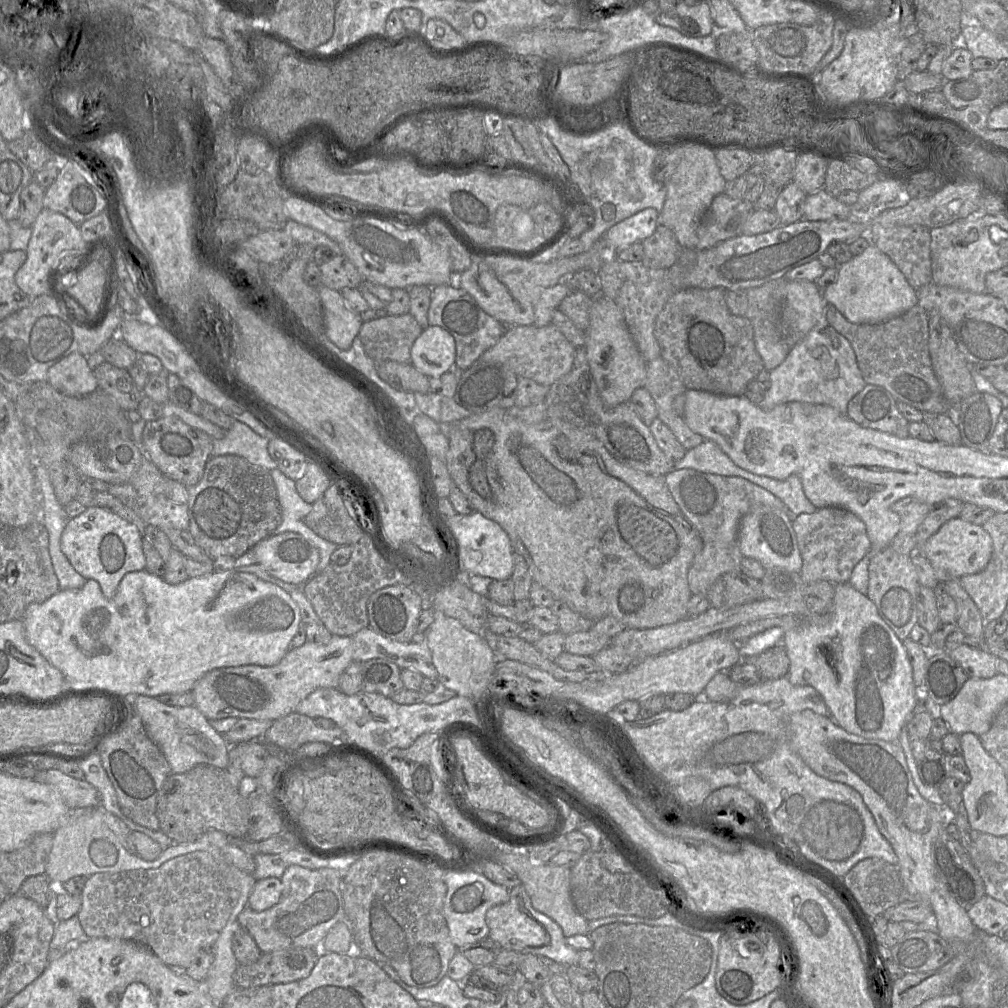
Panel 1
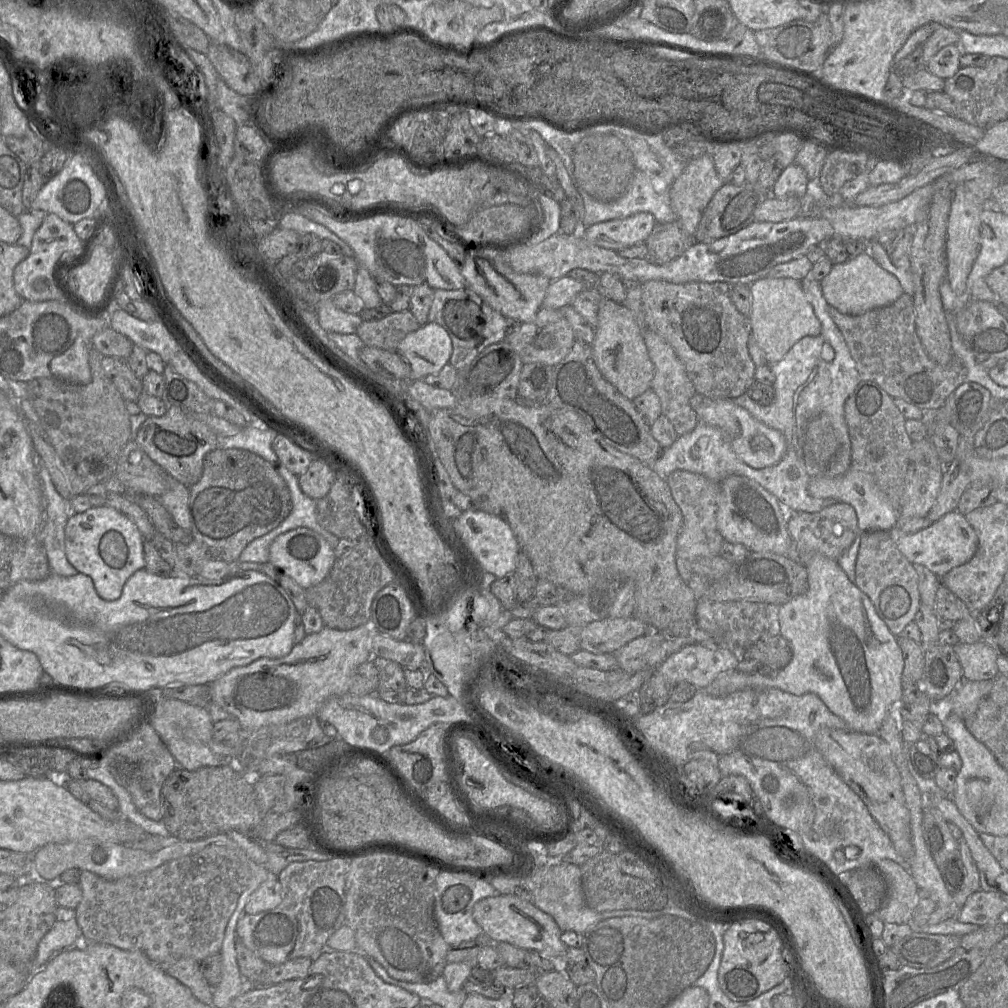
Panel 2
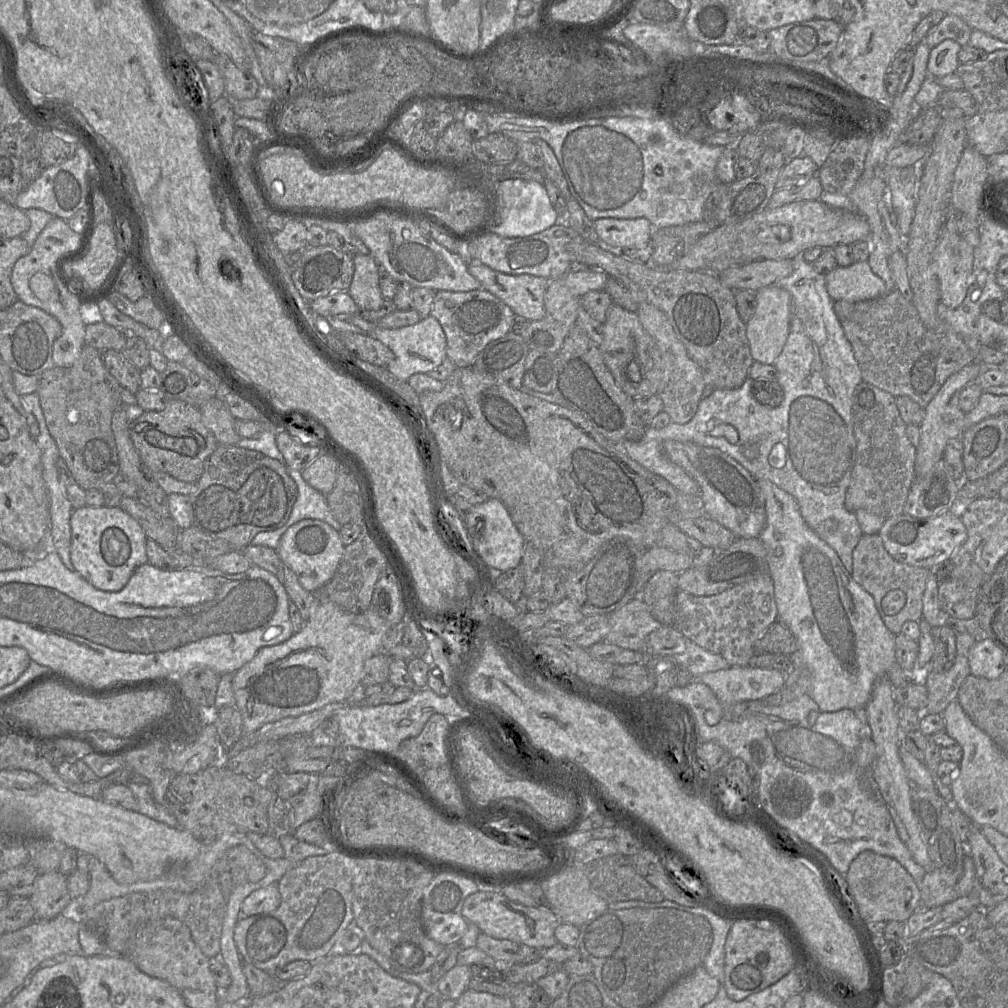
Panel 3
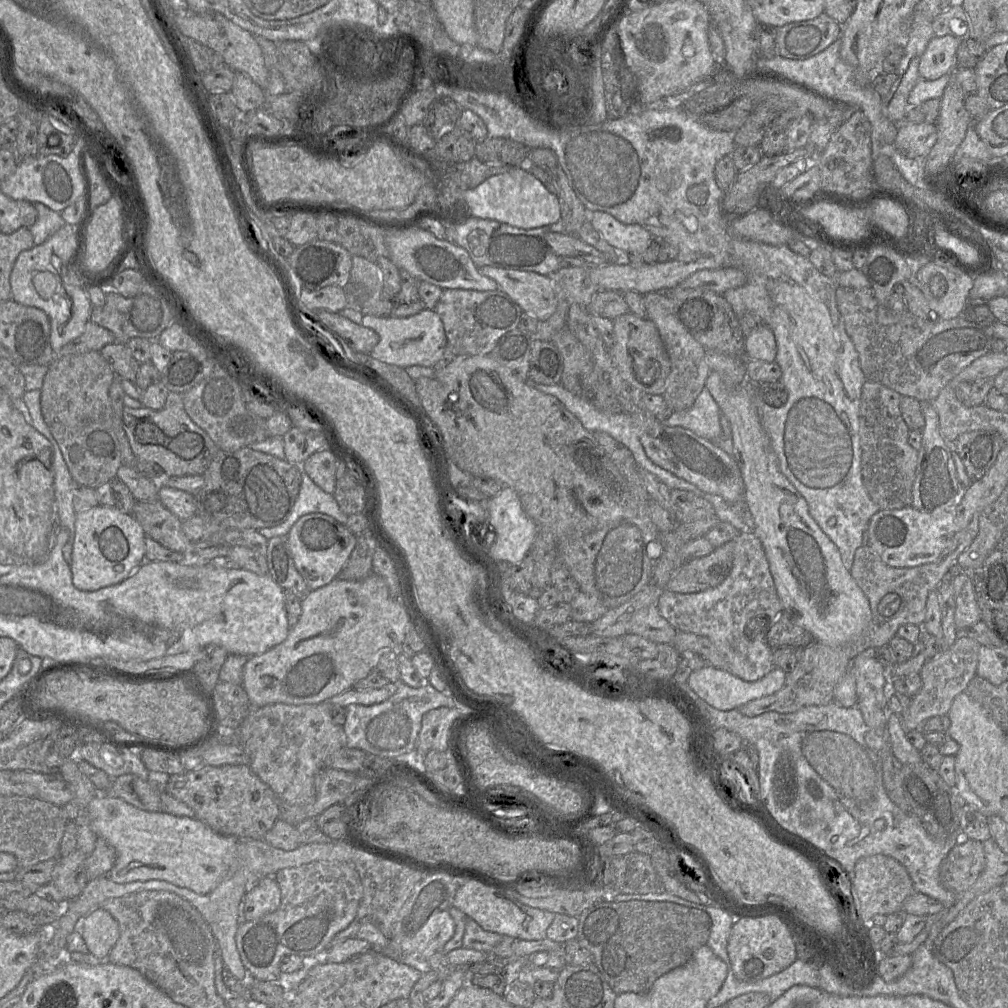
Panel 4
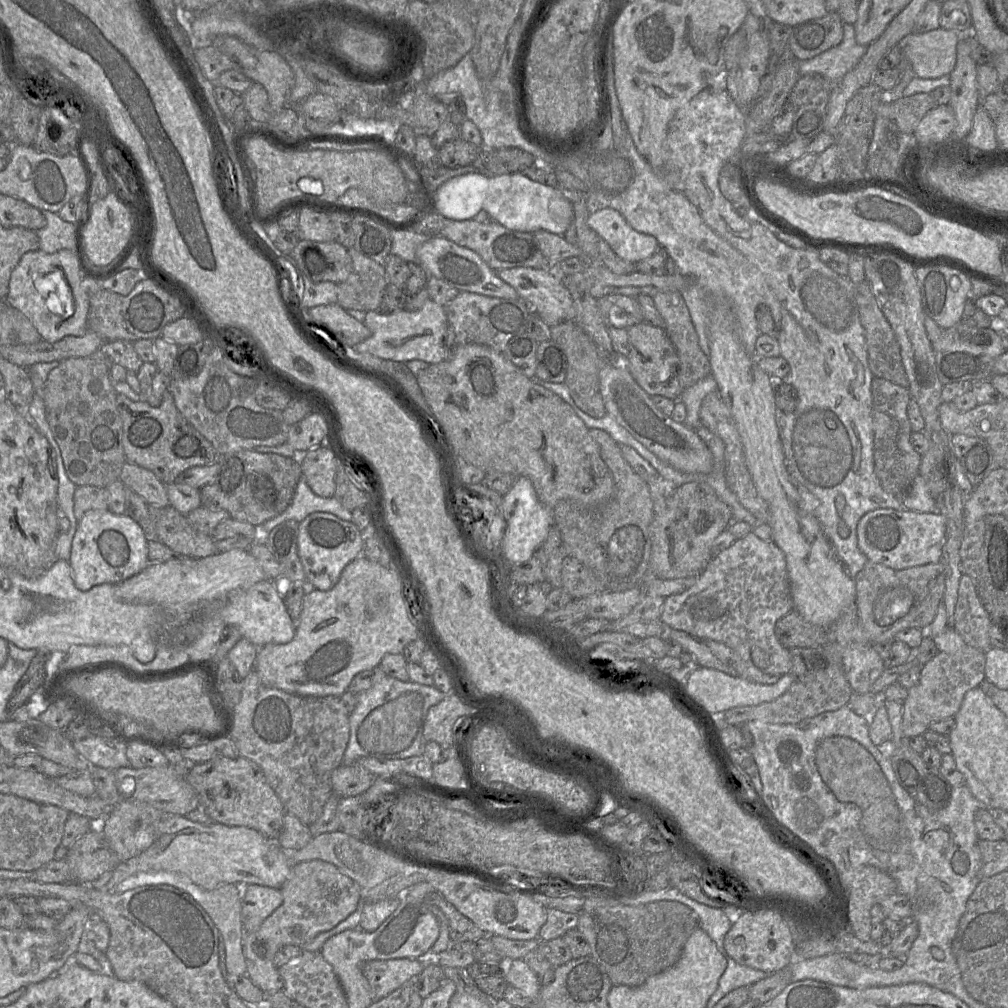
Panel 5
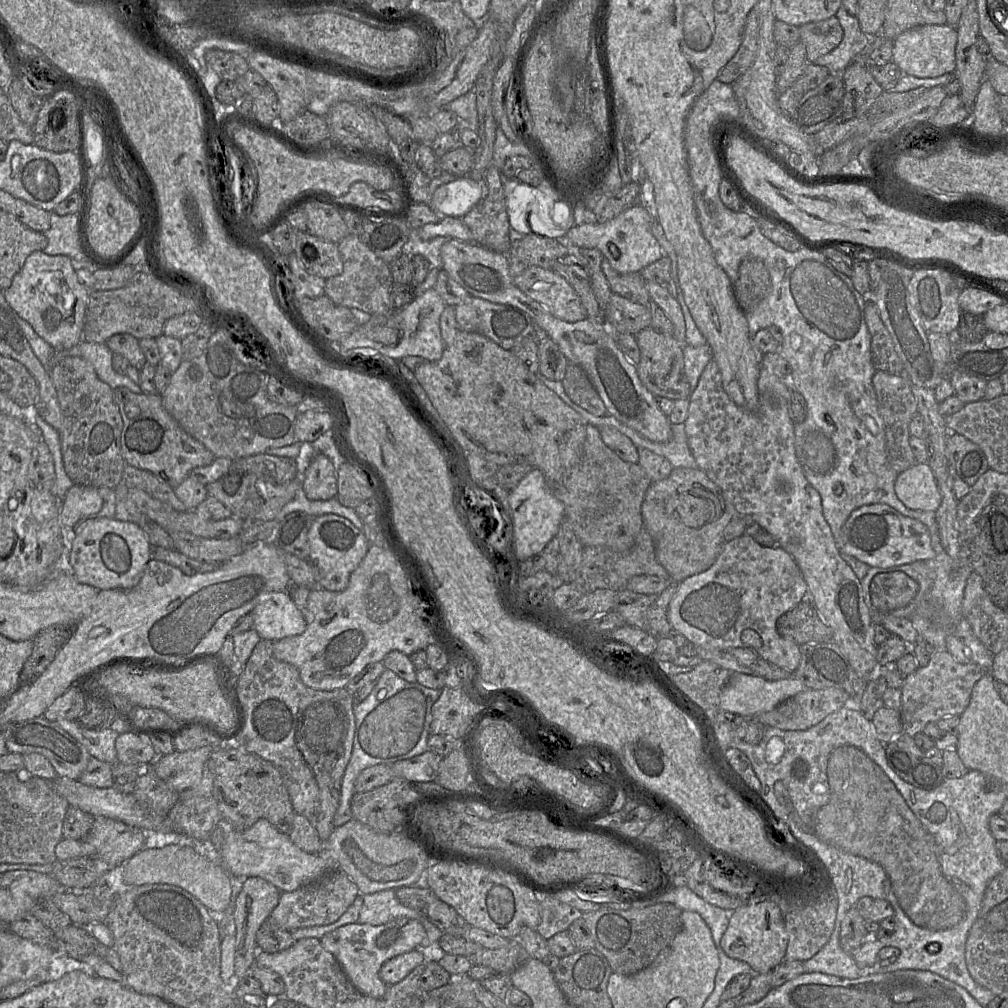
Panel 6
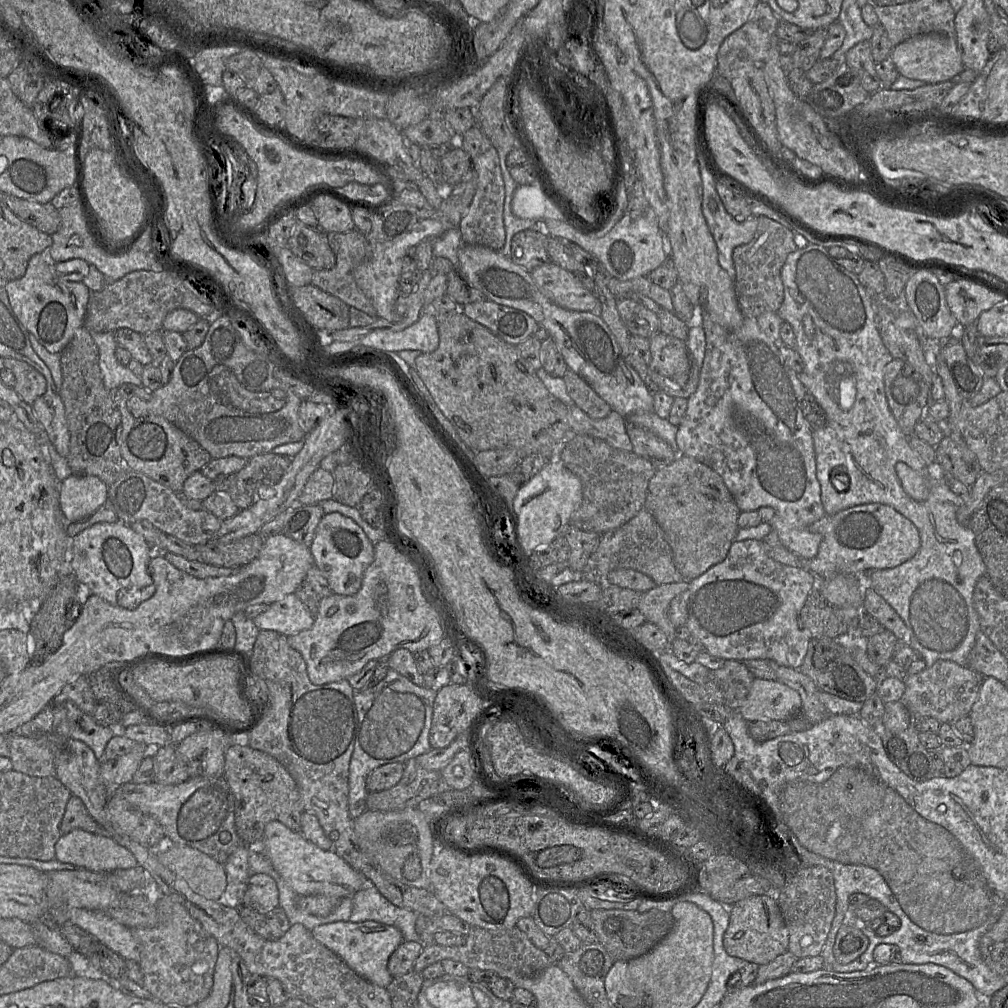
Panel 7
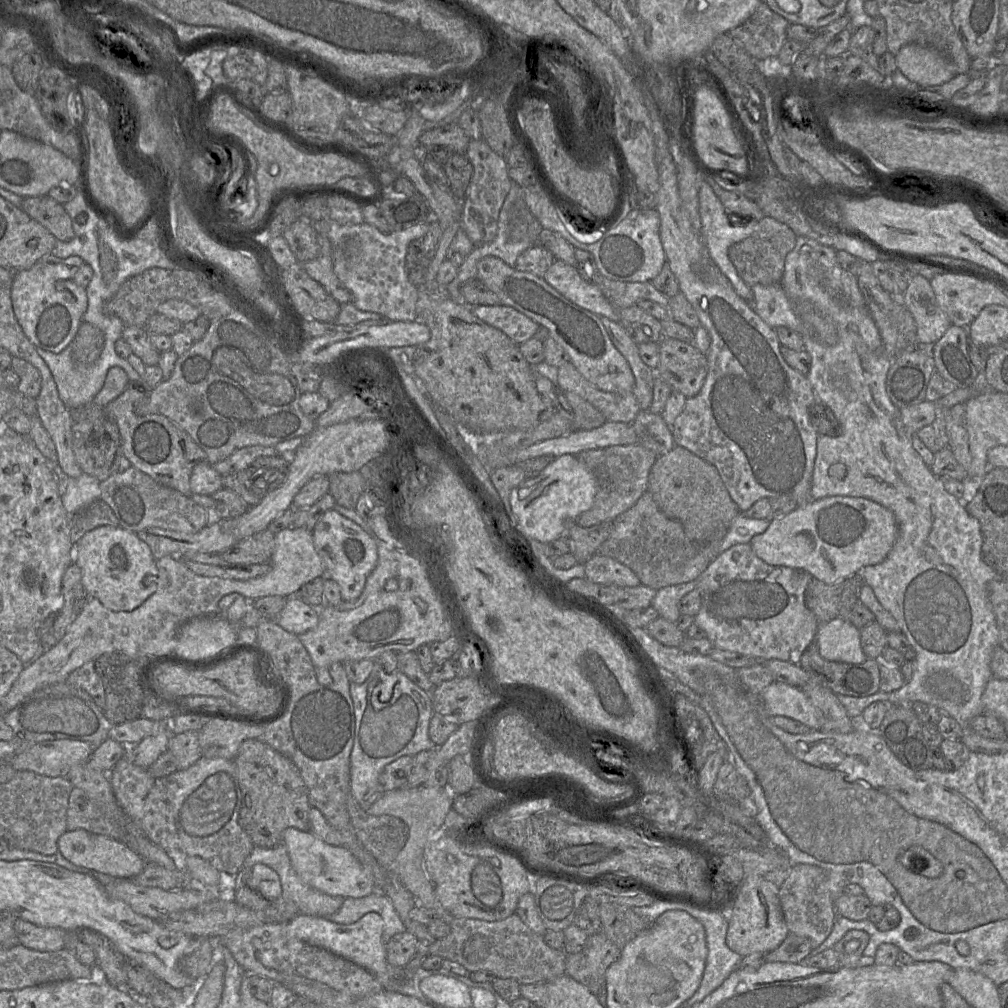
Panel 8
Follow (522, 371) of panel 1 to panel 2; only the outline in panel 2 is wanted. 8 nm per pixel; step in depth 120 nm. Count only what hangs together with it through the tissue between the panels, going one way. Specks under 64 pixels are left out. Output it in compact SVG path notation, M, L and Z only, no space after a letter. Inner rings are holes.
M541 307L533 322L522 323L518 332L507 335L503 341L512 346L524 364L555 366L569 354L575 340L574 331L560 310Z

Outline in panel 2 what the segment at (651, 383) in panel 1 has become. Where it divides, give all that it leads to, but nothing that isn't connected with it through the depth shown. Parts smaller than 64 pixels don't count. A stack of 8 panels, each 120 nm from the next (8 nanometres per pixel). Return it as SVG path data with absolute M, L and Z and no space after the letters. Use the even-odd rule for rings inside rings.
M648 328L643 332L643 338L655 367L651 390L659 397L661 414L671 422L678 436L690 433L699 422L696 411L690 405L691 398L697 393L695 387L689 379L684 365L665 339Z

